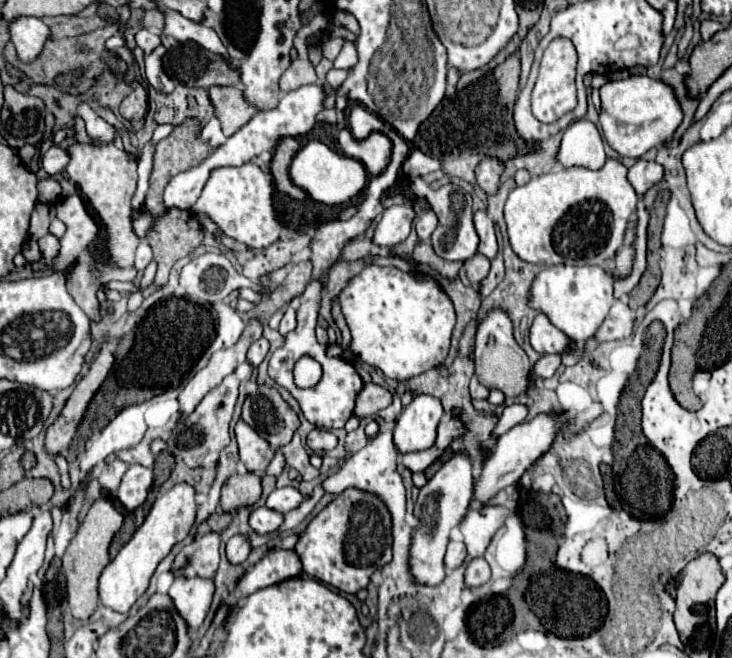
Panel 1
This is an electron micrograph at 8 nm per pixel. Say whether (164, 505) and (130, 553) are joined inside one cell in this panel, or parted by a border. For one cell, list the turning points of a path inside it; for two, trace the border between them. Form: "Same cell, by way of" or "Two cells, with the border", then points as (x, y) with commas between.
Same cell, by way of (156, 535)

